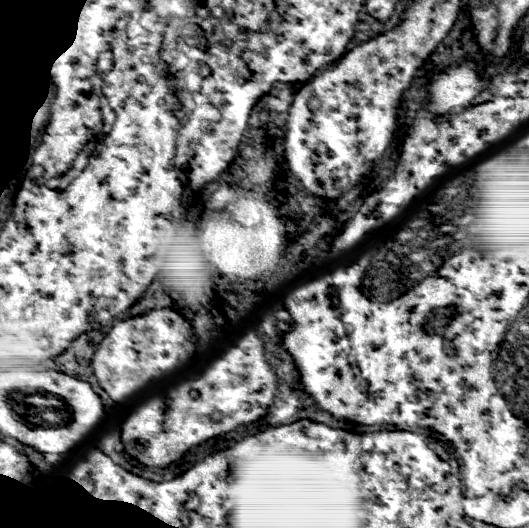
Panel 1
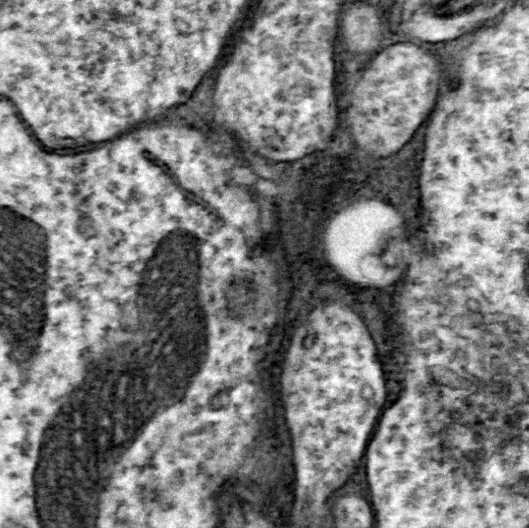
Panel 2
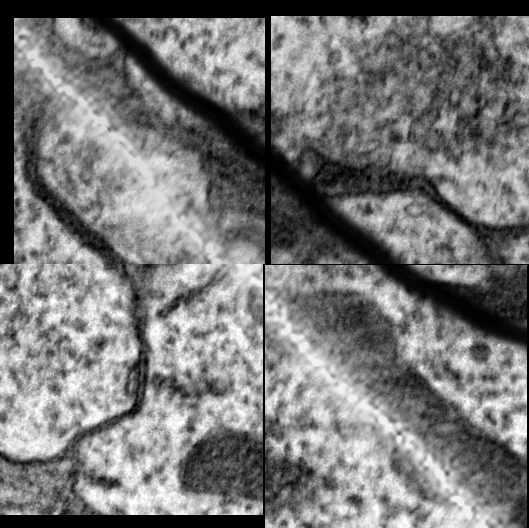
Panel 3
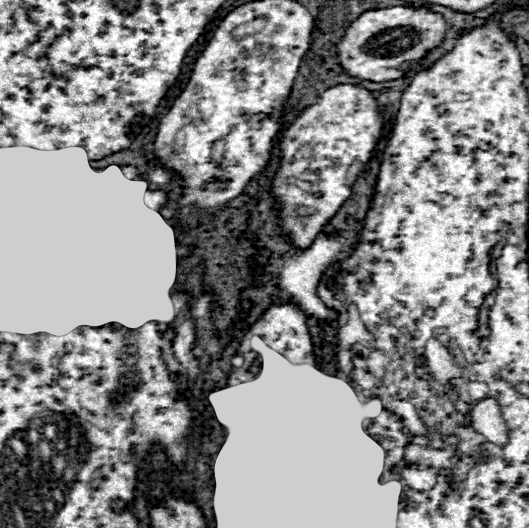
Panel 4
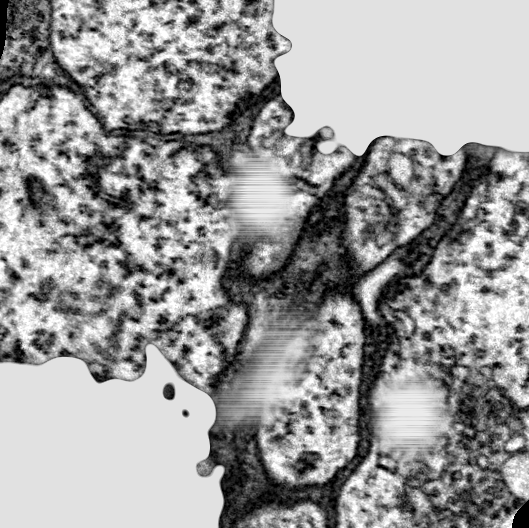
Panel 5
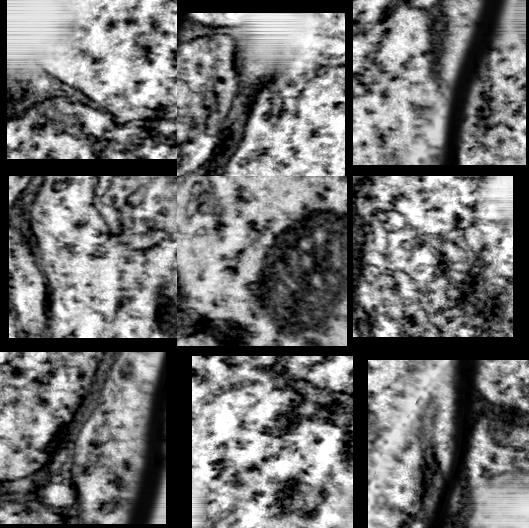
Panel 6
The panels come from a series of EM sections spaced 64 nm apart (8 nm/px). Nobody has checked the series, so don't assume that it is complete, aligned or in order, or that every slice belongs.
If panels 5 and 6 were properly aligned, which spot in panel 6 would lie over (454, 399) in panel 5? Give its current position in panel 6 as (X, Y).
(460, 284)

